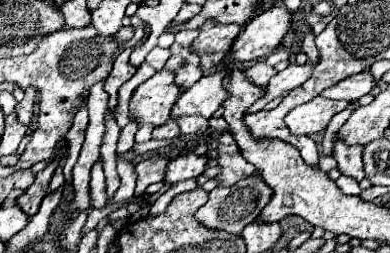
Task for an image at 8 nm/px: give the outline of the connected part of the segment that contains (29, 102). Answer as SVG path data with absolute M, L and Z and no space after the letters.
M26 91L24 95L24 101L20 101L16 105L16 111L18 111L18 121L20 123L30 123L32 117L34 117L34 91Z

